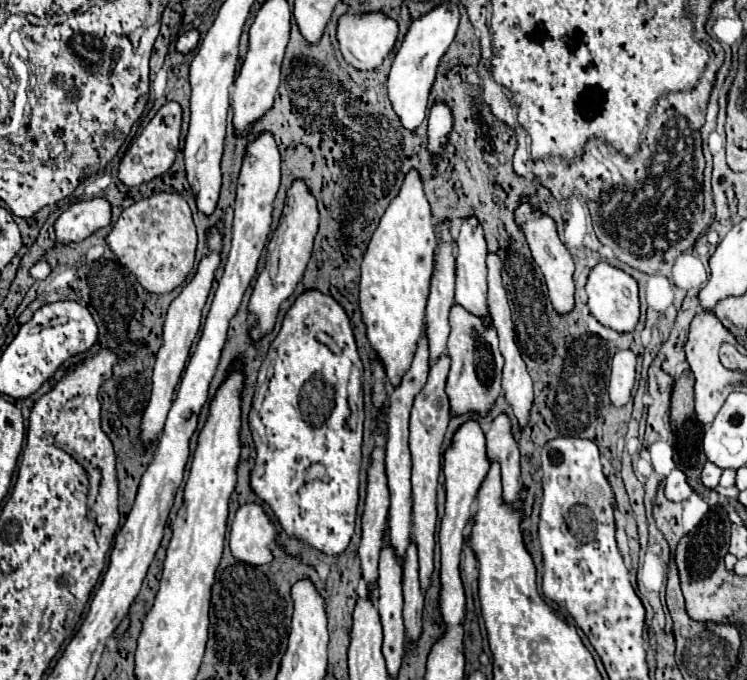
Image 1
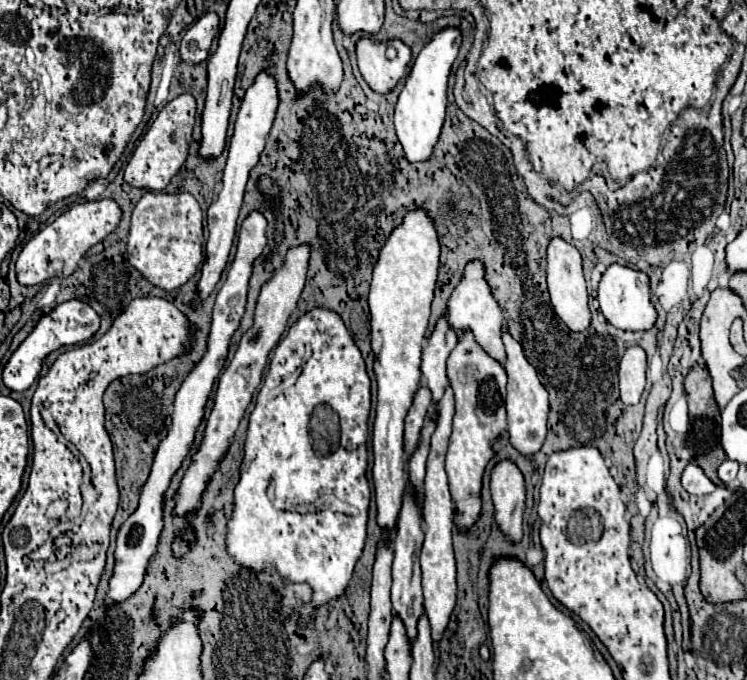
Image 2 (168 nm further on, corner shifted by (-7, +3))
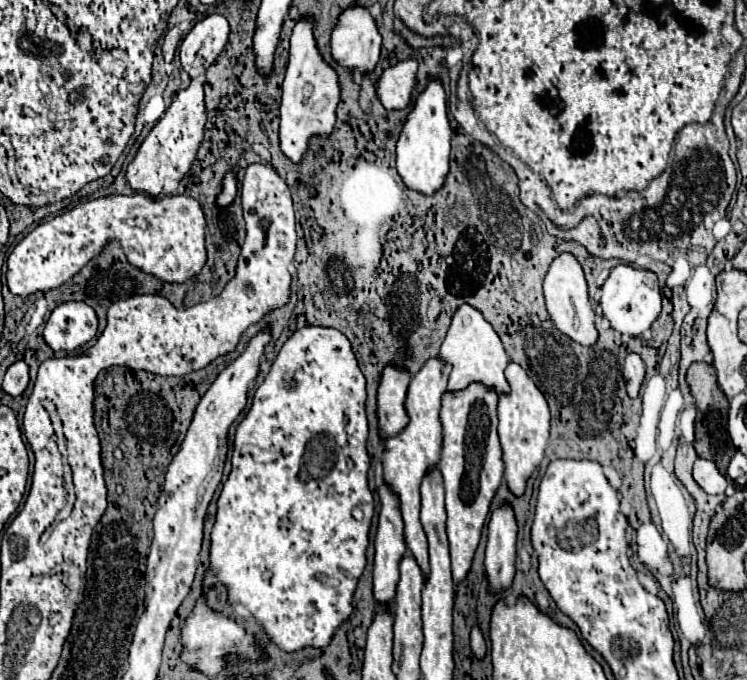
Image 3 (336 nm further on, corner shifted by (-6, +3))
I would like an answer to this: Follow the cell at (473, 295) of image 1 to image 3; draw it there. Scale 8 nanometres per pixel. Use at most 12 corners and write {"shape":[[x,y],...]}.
{"shape":[[470,304],[440,348],[450,390],[482,382],[504,394],[508,354]]}

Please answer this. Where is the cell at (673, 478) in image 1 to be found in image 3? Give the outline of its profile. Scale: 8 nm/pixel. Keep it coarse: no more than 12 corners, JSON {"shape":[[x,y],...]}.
{"shape":[[698,458],[692,472],[706,494],[724,494],[728,480],[716,464]]}

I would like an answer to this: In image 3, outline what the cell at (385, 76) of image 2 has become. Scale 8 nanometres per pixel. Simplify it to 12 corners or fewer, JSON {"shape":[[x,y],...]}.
{"shape":[[408,58],[382,70],[376,94],[386,110],[404,108],[418,62]]}

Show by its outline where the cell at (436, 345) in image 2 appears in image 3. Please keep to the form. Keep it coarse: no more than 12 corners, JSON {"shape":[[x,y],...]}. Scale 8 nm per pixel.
{"shape":[[450,366],[414,374],[410,424],[384,442],[384,482],[400,496],[406,546],[428,574],[420,482],[440,460]]}

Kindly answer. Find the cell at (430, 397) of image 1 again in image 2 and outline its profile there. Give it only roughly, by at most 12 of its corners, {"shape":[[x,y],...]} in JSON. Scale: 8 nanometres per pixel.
{"shape":[[451,388],[425,474],[425,614],[439,644],[457,600],[445,454]]}

